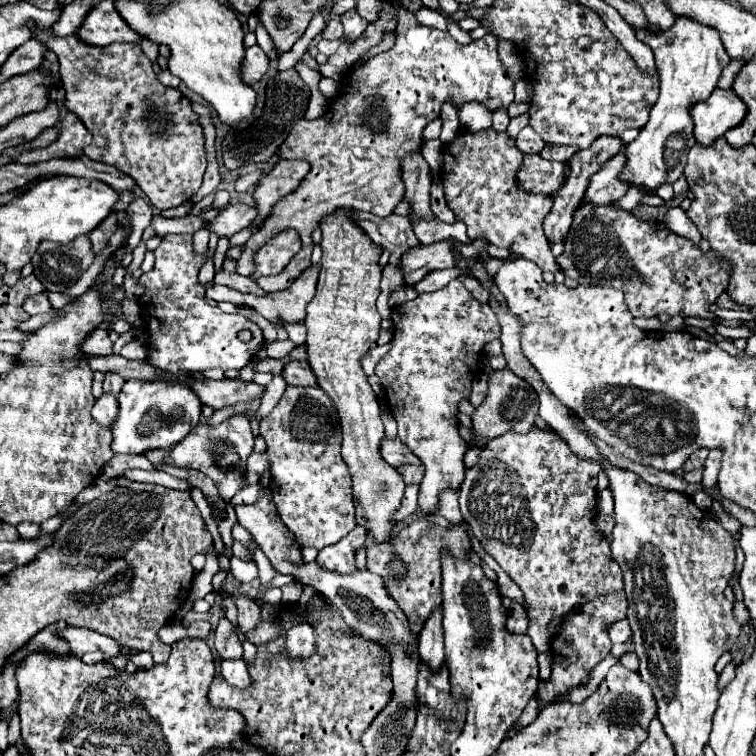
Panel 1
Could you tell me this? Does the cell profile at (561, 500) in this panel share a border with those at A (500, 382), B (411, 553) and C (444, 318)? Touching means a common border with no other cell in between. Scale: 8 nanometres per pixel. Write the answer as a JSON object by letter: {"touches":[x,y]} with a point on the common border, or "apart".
{"A":{"touches":[506,432]},"B":{"touches":[468,526]},"C":{"touches":[463,478]}}

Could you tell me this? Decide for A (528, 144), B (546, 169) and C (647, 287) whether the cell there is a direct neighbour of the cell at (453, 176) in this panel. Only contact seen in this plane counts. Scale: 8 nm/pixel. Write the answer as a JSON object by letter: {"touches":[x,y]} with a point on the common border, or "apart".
{"A":{"touches":[518,147]},"B":{"touches":[522,189]},"C":{"touches":[559,264]}}

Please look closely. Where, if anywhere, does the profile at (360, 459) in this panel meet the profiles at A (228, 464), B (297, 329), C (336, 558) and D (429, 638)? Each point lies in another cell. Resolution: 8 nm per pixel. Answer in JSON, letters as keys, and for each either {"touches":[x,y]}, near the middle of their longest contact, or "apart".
{"A":"apart","B":{"touches":[306,332]},"C":{"touches":[365,528]},"D":"apart"}

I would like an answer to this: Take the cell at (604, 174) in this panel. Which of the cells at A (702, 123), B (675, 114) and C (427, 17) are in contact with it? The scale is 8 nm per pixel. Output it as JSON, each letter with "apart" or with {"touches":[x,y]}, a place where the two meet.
{"A":"apart","B":{"touches":[624,167]},"C":"apart"}

